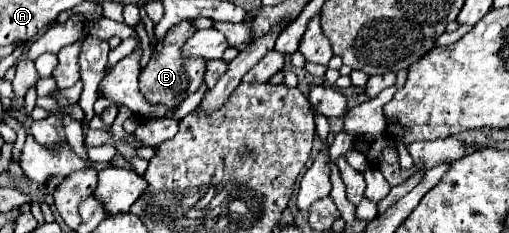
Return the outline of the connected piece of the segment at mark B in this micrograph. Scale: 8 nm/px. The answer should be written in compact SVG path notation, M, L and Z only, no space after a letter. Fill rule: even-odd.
M182 20L174 28L170 28L164 38L164 46L158 54L150 56L150 62L140 70L140 92L150 104L164 104L168 110L176 110L176 106L198 90L204 82L206 60L204 58L182 58L181 47L196 32L192 20Z

